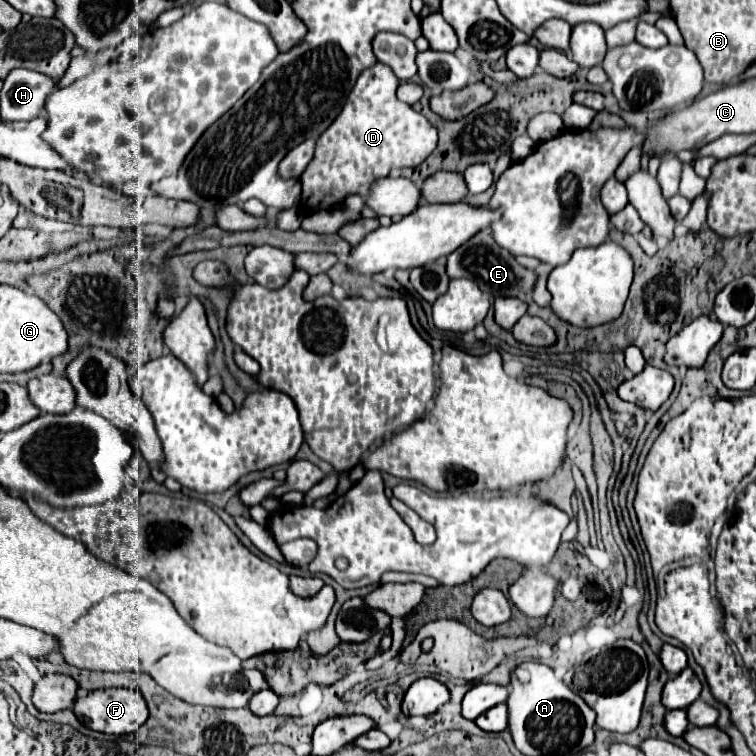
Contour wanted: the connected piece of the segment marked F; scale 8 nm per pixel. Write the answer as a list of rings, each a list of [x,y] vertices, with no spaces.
[[[127,688],[95,690],[95,692],[79,698],[73,712],[87,728],[91,728],[95,732],[103,732],[103,734],[117,734],[117,736],[139,730],[149,718],[149,710],[147,710],[147,704],[145,704],[145,698],[141,696],[141,692],[133,692]]]

